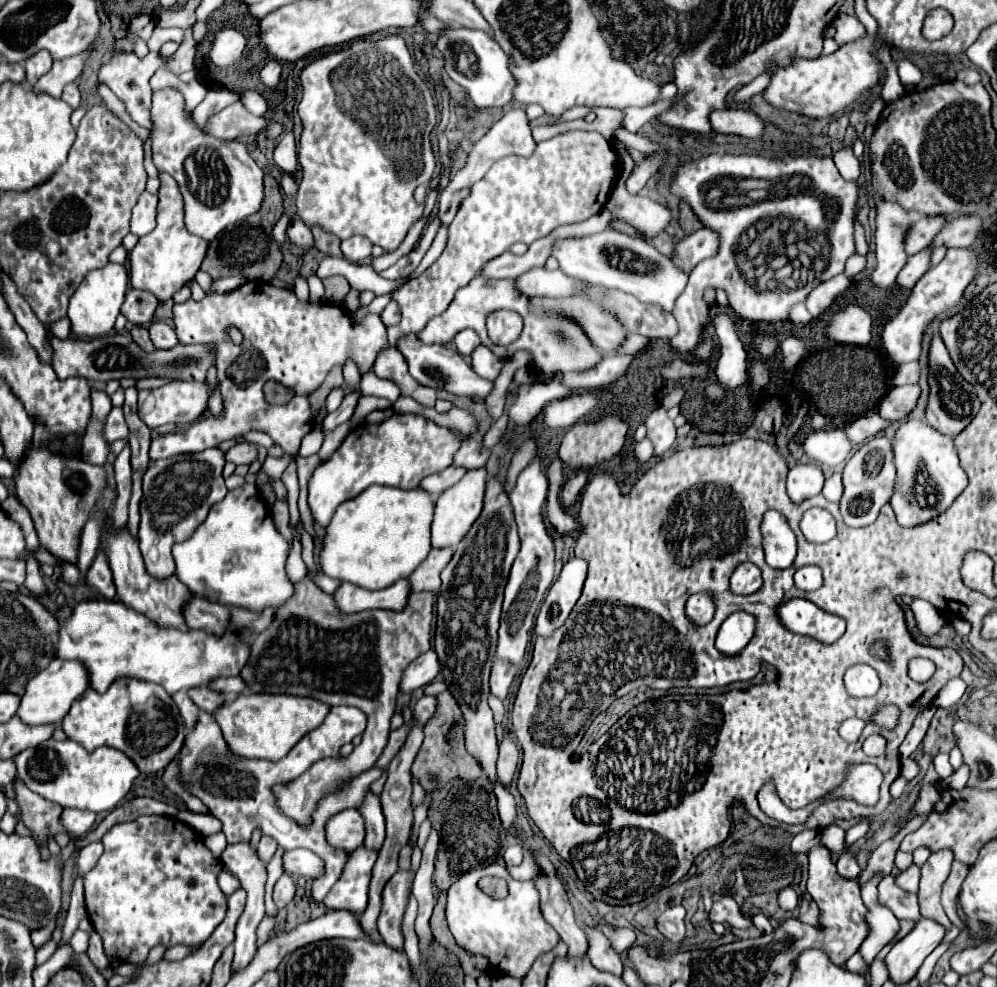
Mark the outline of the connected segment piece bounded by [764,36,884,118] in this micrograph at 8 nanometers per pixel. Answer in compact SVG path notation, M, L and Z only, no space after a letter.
M866 36L858 42L842 46L838 52L830 56L818 56L816 60L804 60L796 58L790 66L780 68L772 66L768 68L772 72L772 82L764 92L766 102L772 106L792 110L810 118L824 118L838 110L844 110L850 106L862 92L866 92L870 86L878 84L884 76L884 68L878 64L874 52L872 38Z

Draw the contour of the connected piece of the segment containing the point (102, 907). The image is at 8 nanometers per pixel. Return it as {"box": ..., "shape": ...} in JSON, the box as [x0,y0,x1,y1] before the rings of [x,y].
{"box":[84,816,226,964],"shape":[[[138,816],[132,822],[112,826],[104,838],[104,854],[94,870],[84,876],[86,910],[94,930],[104,940],[110,960],[138,964],[154,946],[200,946],[226,916],[226,896],[218,886],[220,860],[204,846],[204,836],[192,826],[170,816]]]}

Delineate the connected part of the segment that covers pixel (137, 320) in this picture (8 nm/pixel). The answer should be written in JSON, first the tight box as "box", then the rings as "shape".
{"box":[122,288,158,326],"shape":[[[130,288],[128,294],[126,294],[126,300],[122,304],[122,314],[132,322],[132,324],[138,324],[138,326],[144,326],[148,322],[152,322],[152,316],[154,316],[154,310],[158,306],[158,300],[144,292],[144,290],[134,290]]]}

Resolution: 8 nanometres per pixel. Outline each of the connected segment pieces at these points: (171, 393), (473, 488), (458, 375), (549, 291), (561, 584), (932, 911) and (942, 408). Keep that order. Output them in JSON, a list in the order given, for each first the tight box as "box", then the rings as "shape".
[{"box":[138,382,210,428],"shape":[[[170,382],[156,390],[138,390],[138,416],[148,428],[158,428],[162,424],[192,424],[208,408],[210,388],[198,382]]]},{"box":[432,468,486,548],"shape":[[[486,468],[478,470],[468,470],[460,482],[456,482],[452,488],[444,490],[444,494],[438,494],[434,500],[434,518],[432,518],[432,546],[434,548],[446,548],[446,546],[456,546],[468,528],[474,524],[474,520],[482,512],[482,502],[484,502],[484,488],[486,488]]]},{"box":[398,334,494,400],"shape":[[[410,334],[406,338],[400,338],[398,342],[398,350],[402,352],[402,356],[408,362],[408,370],[410,376],[418,382],[422,382],[422,386],[434,388],[434,390],[446,390],[454,396],[478,396],[480,400],[484,400],[492,390],[494,390],[494,382],[488,382],[484,378],[480,378],[464,360],[456,350],[450,350],[446,346],[438,346],[438,344],[424,344],[416,338],[416,334]]]},{"box":[514,268,578,296],"shape":[[[530,268],[514,280],[516,288],[526,296],[570,296],[578,280],[568,278],[562,270]]]},{"box":[536,558,588,636],"shape":[[[572,558],[564,564],[558,580],[552,584],[536,618],[536,634],[550,636],[564,624],[574,604],[578,602],[588,574],[588,564],[582,558]]]},{"box":[918,850,954,932],"shape":[[[938,850],[930,854],[926,864],[920,866],[920,888],[918,888],[918,904],[920,904],[922,918],[930,918],[942,924],[946,932],[950,932],[952,924],[942,910],[940,890],[944,880],[950,874],[952,860],[954,860],[954,854],[950,850]]]},{"box":[924,334,980,436],"shape":[[[934,334],[930,340],[930,350],[928,350],[928,386],[930,386],[930,394],[928,394],[928,406],[924,410],[924,418],[926,422],[936,428],[938,432],[946,434],[946,436],[954,436],[958,432],[962,432],[970,420],[976,416],[978,408],[980,408],[980,400],[974,392],[974,386],[968,384],[956,370],[956,366],[952,364],[948,350],[940,338],[940,334]]]}]

